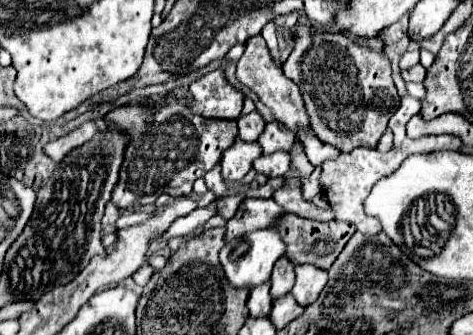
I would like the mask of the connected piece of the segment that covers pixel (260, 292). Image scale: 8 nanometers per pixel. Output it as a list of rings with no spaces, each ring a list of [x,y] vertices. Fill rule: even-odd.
[[[262,283],[252,289],[248,297],[248,311],[250,317],[268,317],[272,309],[272,297],[270,297],[270,283]]]

